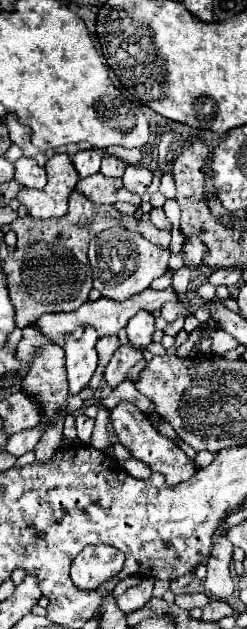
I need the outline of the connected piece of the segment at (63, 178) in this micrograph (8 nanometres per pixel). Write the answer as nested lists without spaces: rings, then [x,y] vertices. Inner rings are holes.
[[[55,154],[47,160],[47,186],[43,190],[23,188],[19,192],[21,206],[27,208],[29,216],[35,218],[59,218],[67,212],[67,200],[73,192],[79,174],[67,154]]]

